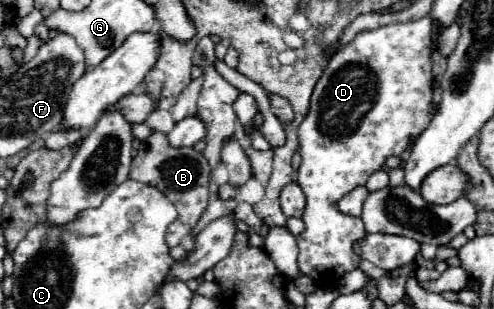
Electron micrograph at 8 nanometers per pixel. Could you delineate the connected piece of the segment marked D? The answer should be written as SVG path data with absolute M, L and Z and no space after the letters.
M423 17L419 21L409 21L409 23L397 23L397 25L385 25L381 29L375 29L375 31L365 31L365 33L359 33L349 45L341 47L329 61L327 69L323 71L321 79L317 81L315 85L315 91L311 95L311 109L307 113L307 117L303 119L303 123L299 125L299 153L301 153L301 167L299 167L299 177L297 177L297 183L301 185L305 197L307 197L307 205L305 205L305 211L303 211L303 223L305 223L305 231L301 235L297 235L297 245L299 245L299 271L307 277L311 277L319 287L325 287L325 289L337 289L341 279L353 271L353 269L359 269L359 263L361 263L361 255L355 253L355 243L359 239L363 239L367 235L365 227L363 227L363 221L359 217L351 217L351 215L345 215L337 209L337 203L343 195L351 193L355 187L359 185L365 185L369 175L379 171L385 163L385 157L389 155L401 155L403 149L407 147L409 143L409 137L411 135L419 135L431 121L433 117L433 105L431 105L431 95L433 95L433 75L431 75L431 61L429 61L429 55L431 55L431 27L433 27L433 21L431 17Z

